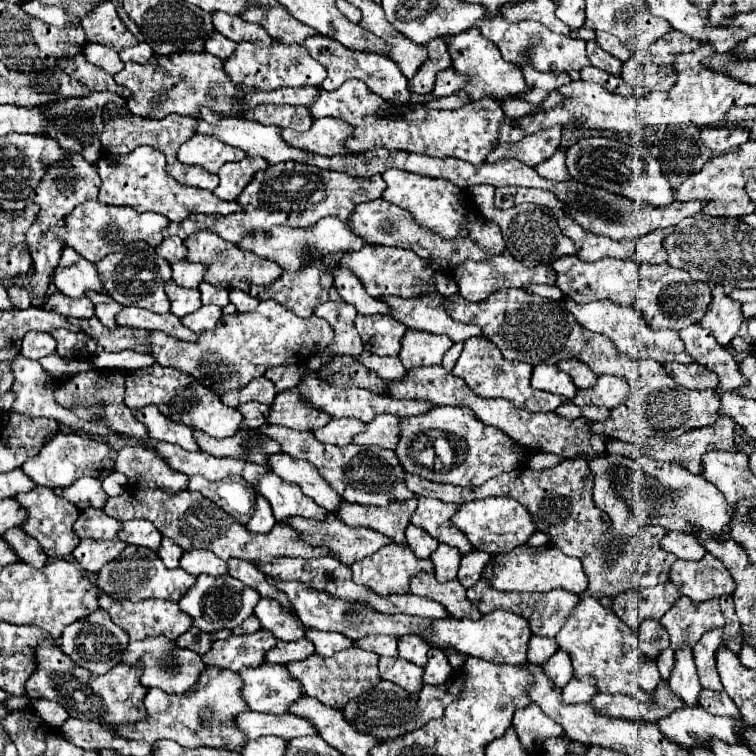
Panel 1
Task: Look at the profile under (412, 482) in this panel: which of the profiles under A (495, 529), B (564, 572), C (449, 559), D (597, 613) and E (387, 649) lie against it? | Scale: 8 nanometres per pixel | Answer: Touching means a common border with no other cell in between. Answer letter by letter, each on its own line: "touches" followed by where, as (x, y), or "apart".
A: touches (506, 497)
B: touches (575, 557)
C: apart
D: touches (592, 596)
E: apart

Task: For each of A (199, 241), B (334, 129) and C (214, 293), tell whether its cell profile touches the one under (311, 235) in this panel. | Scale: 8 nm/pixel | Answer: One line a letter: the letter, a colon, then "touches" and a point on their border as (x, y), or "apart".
A: touches (260, 256)
B: apart
C: apart

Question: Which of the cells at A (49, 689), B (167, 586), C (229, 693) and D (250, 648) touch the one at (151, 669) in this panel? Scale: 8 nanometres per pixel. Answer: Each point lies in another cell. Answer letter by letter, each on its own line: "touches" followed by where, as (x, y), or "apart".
A: touches (140, 673)
B: apart
C: touches (178, 693)
D: touches (203, 661)

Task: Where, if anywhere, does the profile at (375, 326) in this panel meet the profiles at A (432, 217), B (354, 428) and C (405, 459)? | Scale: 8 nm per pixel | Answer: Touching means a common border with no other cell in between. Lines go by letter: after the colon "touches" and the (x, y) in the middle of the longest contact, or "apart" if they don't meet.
A: apart
B: apart
C: apart

